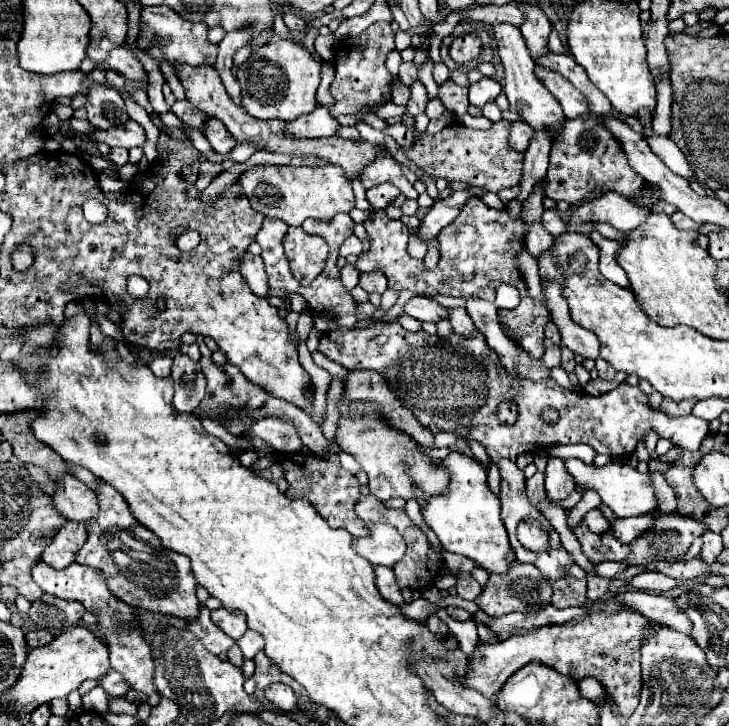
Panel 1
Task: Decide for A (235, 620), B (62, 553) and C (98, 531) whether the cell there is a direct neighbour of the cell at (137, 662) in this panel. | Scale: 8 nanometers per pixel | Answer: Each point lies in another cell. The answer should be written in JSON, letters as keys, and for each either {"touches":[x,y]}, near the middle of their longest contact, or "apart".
{"A":"apart","B":{"touches":[55,568]},"C":{"touches":[106,583]}}

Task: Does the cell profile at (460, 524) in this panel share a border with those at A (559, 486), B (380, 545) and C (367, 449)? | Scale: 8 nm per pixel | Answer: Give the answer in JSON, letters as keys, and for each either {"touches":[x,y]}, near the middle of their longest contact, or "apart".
{"A":"apart","B":"apart","C":{"touches":[448,482]}}

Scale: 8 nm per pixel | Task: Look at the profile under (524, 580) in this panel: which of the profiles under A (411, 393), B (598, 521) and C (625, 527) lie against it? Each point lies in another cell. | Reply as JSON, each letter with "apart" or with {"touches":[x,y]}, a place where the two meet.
{"A":{"touches":[540,575]},"B":"apart","C":"apart"}

